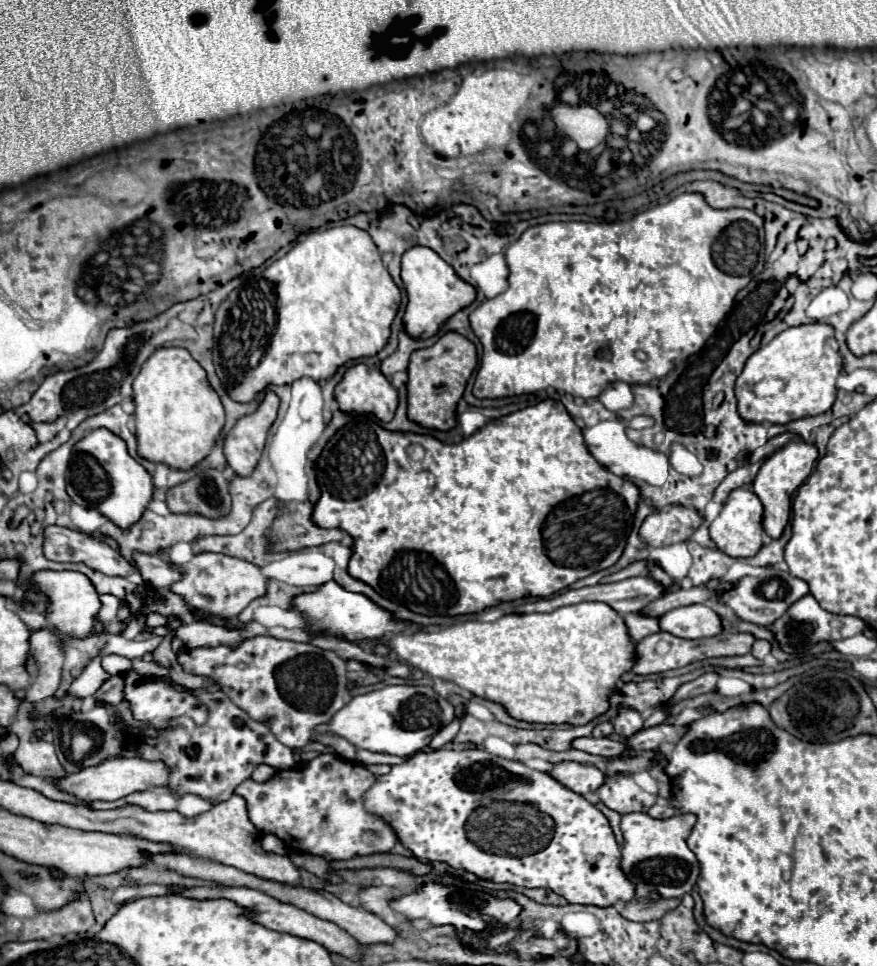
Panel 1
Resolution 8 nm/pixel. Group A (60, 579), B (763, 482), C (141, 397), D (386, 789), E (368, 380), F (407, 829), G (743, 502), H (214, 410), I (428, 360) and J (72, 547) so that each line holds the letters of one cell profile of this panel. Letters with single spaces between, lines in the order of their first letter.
A
B
C H
D F
E
G
I
J

